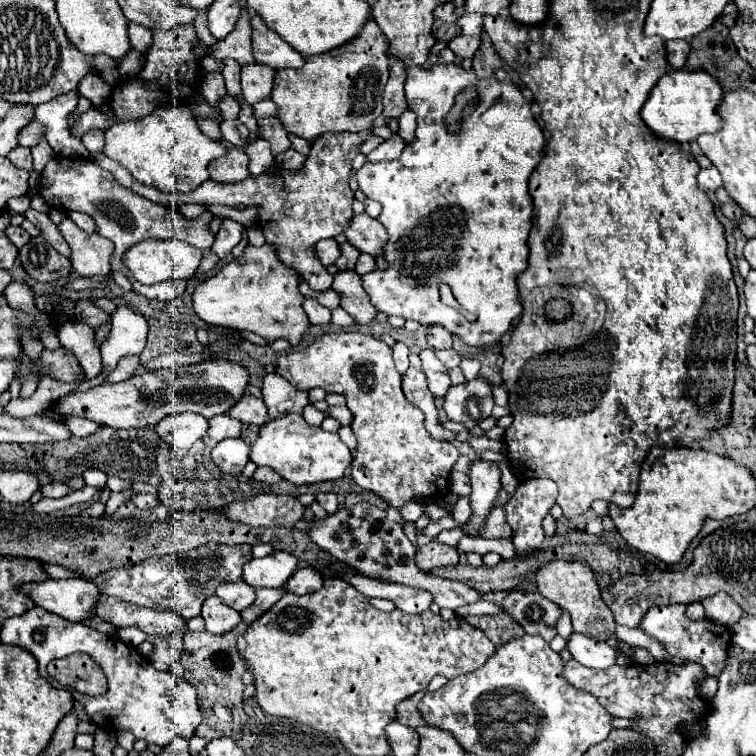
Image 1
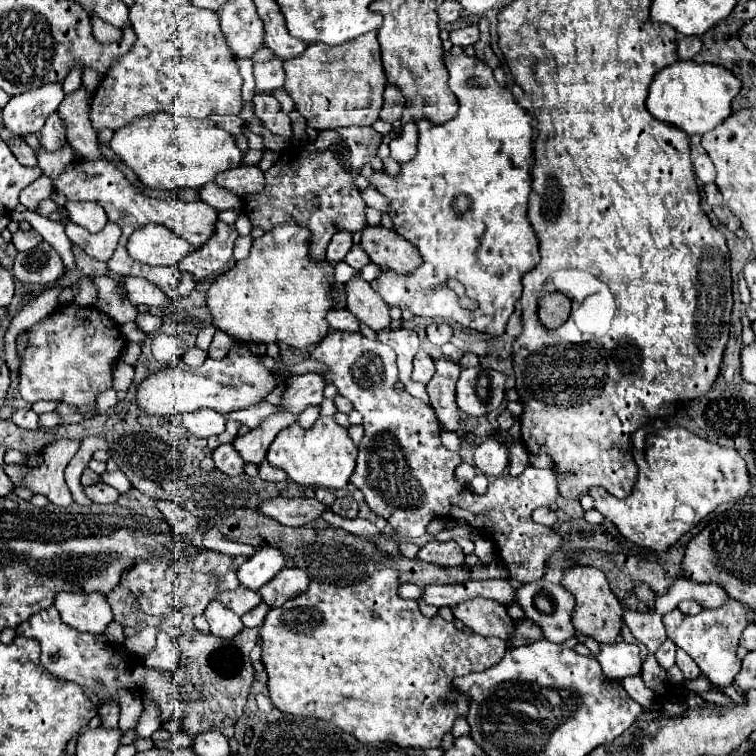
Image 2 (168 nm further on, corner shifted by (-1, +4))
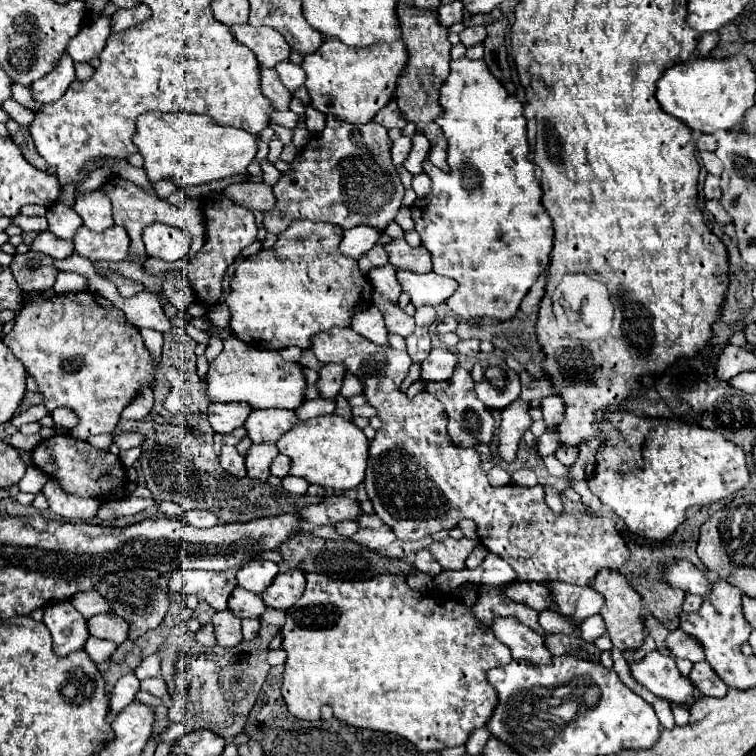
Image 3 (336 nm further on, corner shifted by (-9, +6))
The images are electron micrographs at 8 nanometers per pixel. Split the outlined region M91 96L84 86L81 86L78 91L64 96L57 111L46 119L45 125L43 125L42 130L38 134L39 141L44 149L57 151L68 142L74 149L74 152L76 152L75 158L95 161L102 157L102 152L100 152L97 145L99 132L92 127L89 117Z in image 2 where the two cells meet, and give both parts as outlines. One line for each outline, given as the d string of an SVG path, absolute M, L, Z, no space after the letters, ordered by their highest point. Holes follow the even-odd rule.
M81 86L78 91L65 95L56 113L64 122L66 139L76 152L75 158L95 161L102 157L97 145L97 132L90 121L91 94Z
M54 112L39 132L39 141L47 151L57 151L67 143L64 122Z

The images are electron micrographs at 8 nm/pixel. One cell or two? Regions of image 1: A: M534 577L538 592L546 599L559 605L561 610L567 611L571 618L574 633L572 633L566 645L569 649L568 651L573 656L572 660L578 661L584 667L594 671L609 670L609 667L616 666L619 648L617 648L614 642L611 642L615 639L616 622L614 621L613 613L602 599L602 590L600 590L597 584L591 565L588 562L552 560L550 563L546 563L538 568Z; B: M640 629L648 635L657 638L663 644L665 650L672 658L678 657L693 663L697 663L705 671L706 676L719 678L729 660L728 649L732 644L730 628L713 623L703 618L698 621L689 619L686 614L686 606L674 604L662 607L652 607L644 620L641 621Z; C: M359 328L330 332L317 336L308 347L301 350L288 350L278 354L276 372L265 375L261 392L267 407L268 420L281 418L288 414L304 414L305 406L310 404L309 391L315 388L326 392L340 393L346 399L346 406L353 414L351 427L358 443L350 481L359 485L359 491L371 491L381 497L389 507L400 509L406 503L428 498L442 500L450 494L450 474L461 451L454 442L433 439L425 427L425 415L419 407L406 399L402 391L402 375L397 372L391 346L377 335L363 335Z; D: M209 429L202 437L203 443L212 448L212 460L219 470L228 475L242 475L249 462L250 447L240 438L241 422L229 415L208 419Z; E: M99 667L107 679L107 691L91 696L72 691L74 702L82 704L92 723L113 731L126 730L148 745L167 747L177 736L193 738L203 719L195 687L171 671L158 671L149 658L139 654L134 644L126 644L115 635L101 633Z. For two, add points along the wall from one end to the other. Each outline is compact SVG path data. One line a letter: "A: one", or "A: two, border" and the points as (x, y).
A: two, border (574, 632), (592, 637), (610, 641)
B: one
C: two, border (276, 372), (300, 390), (307, 392)
D: two, border (239, 438), (223, 438), (212, 448)
E: one

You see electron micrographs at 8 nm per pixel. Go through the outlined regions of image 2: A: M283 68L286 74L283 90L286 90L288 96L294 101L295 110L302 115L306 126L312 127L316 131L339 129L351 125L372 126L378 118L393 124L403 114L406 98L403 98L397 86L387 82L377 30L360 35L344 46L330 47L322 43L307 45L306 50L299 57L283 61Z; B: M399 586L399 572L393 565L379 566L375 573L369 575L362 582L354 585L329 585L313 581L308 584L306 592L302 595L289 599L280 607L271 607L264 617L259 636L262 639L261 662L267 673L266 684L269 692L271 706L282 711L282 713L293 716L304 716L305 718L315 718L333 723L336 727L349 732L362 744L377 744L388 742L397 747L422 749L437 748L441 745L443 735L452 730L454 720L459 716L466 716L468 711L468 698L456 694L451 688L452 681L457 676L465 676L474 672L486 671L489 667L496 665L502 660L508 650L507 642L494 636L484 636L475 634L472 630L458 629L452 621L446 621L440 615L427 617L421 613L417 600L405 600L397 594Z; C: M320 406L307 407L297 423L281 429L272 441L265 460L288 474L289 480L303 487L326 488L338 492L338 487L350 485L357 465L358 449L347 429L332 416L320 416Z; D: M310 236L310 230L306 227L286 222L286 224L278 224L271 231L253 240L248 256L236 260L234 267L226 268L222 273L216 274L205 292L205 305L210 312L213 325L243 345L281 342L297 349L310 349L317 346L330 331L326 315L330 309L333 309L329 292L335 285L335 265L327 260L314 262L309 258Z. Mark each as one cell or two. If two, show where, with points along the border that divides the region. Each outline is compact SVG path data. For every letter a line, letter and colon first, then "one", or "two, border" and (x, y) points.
A: two, border (386, 81), (382, 95), (383, 102), (378, 113), (379, 117)
B: one
C: two, border (321, 416), (312, 426), (305, 428), (298, 421)
D: one

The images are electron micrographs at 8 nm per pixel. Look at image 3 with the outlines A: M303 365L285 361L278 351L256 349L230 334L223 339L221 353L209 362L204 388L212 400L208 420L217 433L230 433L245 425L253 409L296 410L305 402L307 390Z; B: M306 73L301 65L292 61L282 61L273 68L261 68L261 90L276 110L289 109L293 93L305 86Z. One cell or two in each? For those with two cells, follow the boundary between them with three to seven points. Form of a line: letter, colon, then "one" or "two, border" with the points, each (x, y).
A: two, border (212, 402), (245, 401), (253, 408)
B: two, border (272, 68), (277, 73), (281, 82), (292, 93)

